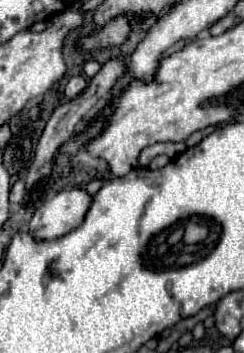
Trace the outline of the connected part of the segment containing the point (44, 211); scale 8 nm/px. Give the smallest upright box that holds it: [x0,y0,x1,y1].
[29,189,91,241]

